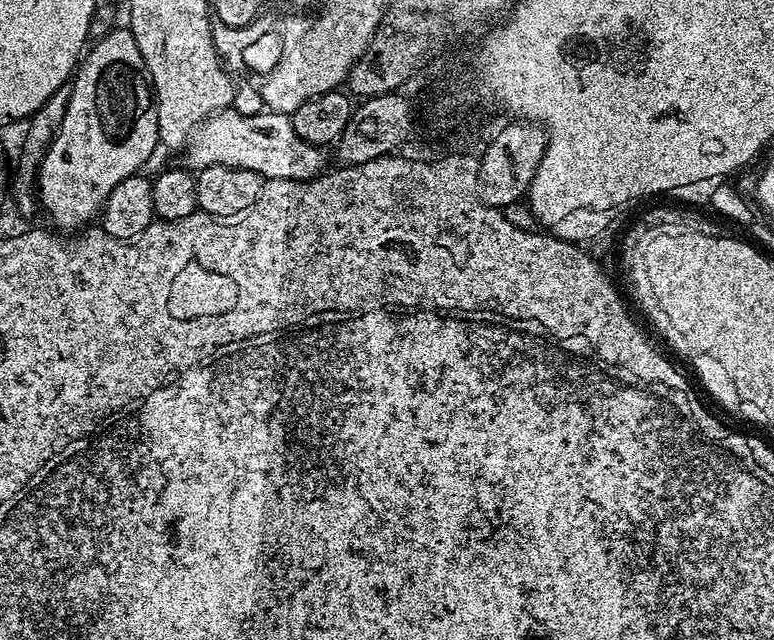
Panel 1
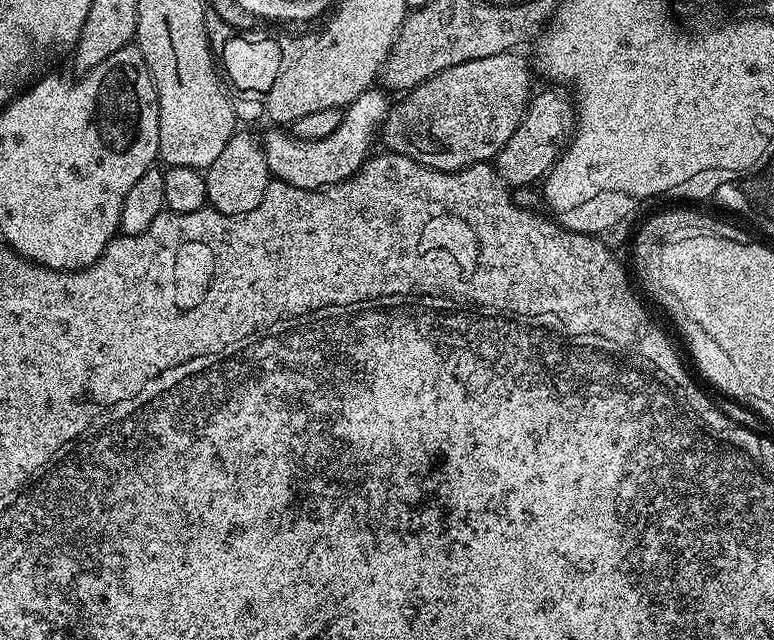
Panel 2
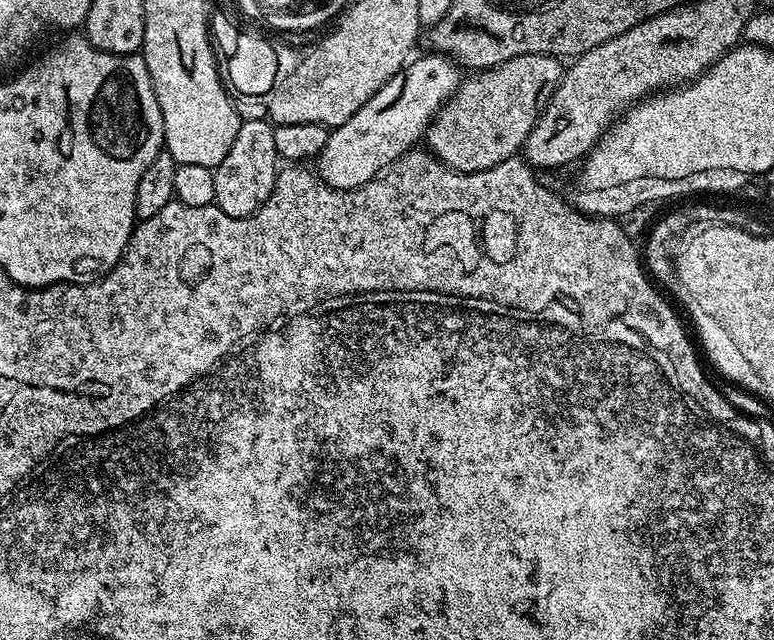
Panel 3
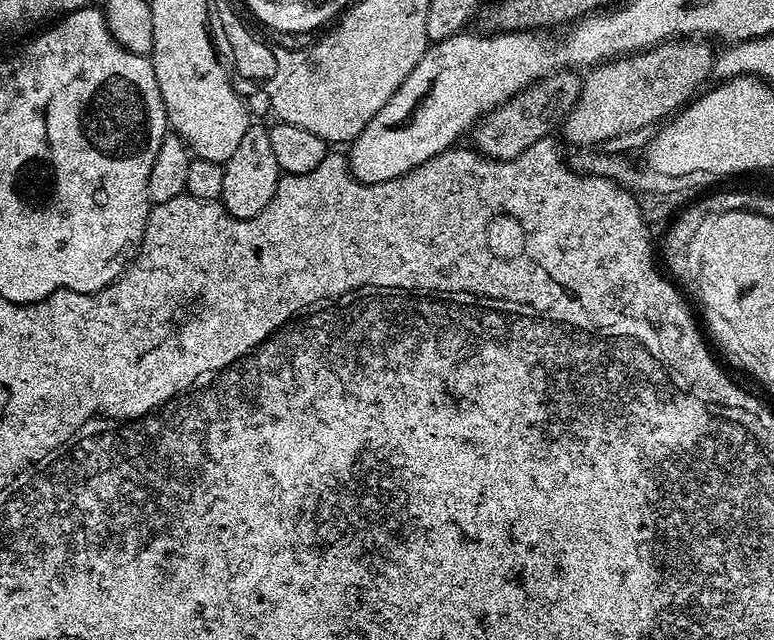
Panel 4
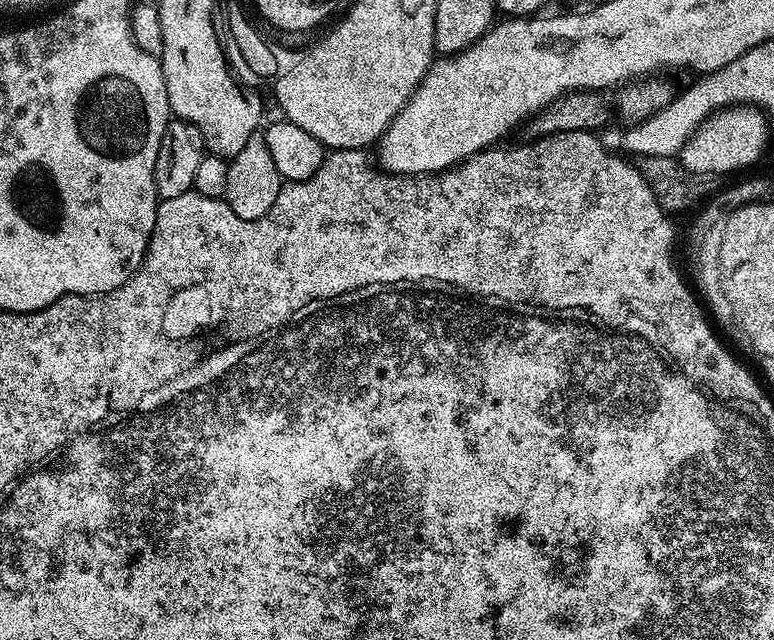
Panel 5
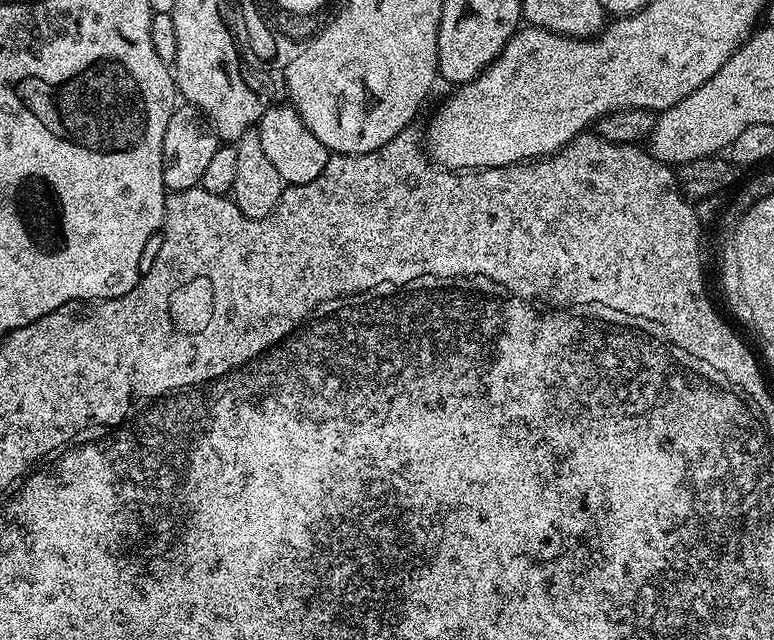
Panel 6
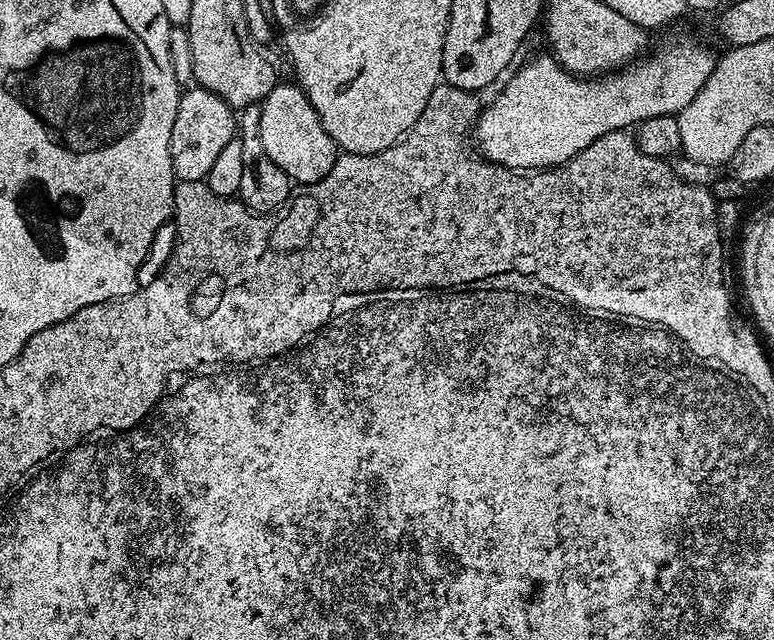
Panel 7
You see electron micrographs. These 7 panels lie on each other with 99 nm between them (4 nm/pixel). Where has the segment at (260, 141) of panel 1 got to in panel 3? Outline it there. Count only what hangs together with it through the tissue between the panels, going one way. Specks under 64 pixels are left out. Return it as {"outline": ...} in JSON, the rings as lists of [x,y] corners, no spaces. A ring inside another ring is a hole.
{"outline":[[[427,55],[405,64],[354,118],[329,131],[326,146],[314,161],[314,171],[325,184],[338,190],[361,188],[425,139],[428,123],[456,93],[462,79],[461,69],[452,57]]]}

